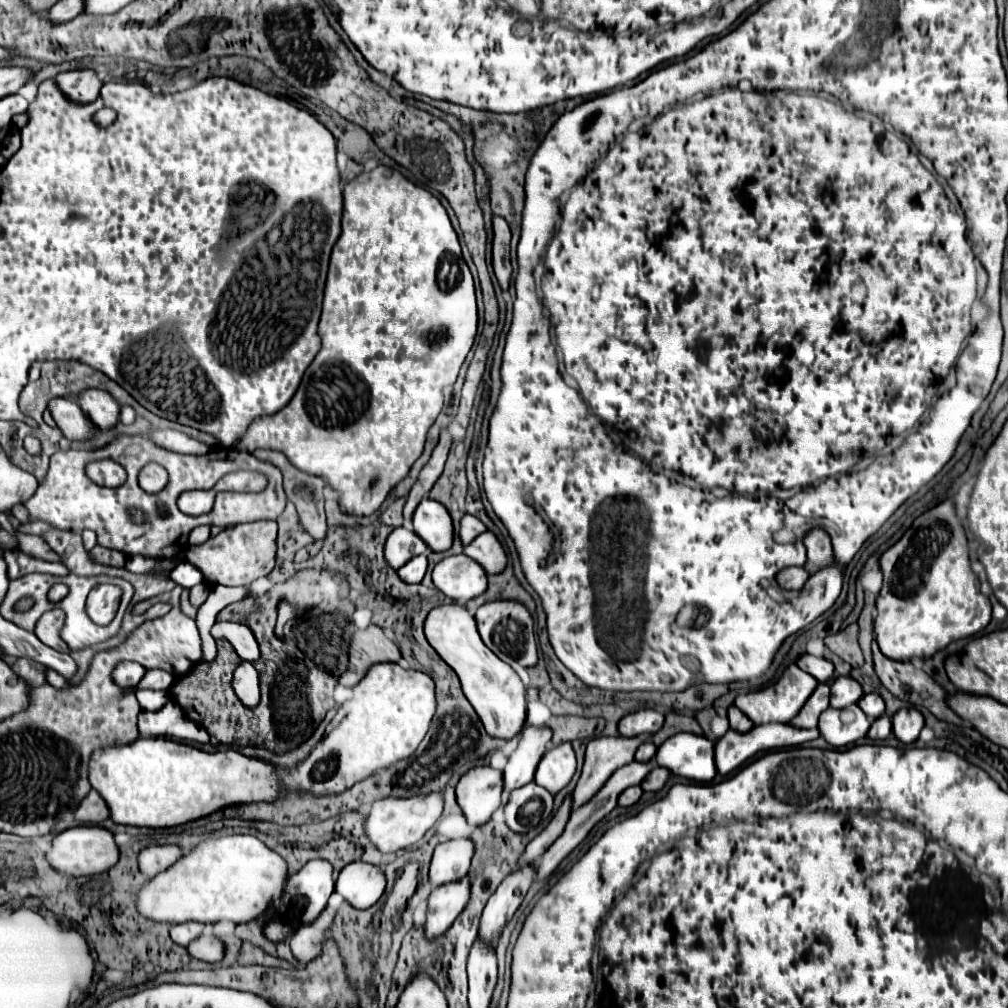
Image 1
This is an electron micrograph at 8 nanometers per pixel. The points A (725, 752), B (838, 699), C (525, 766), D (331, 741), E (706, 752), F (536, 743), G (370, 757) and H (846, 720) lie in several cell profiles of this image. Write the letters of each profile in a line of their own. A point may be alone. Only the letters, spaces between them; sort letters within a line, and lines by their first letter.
A
B
C F
D G
E
H

